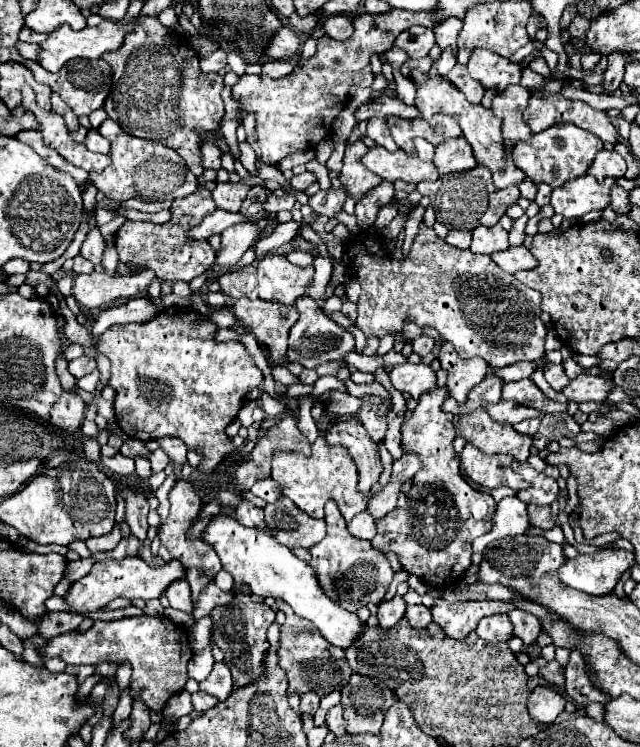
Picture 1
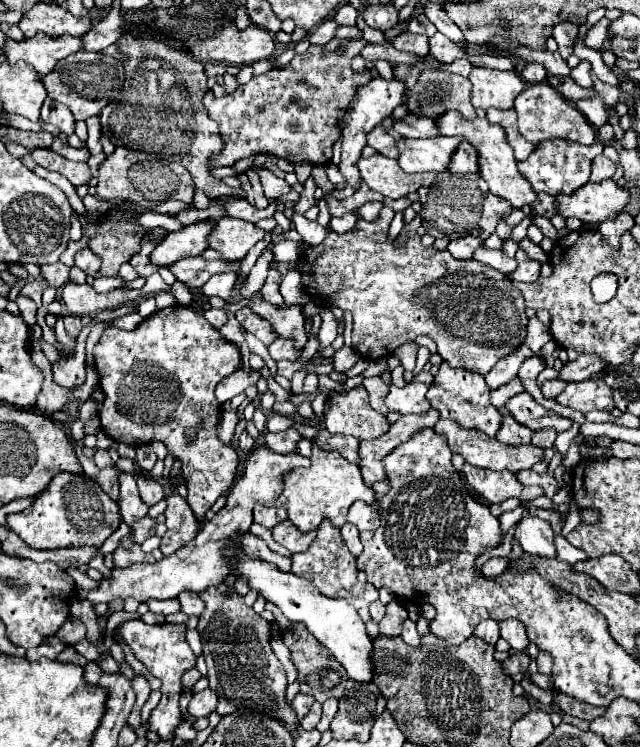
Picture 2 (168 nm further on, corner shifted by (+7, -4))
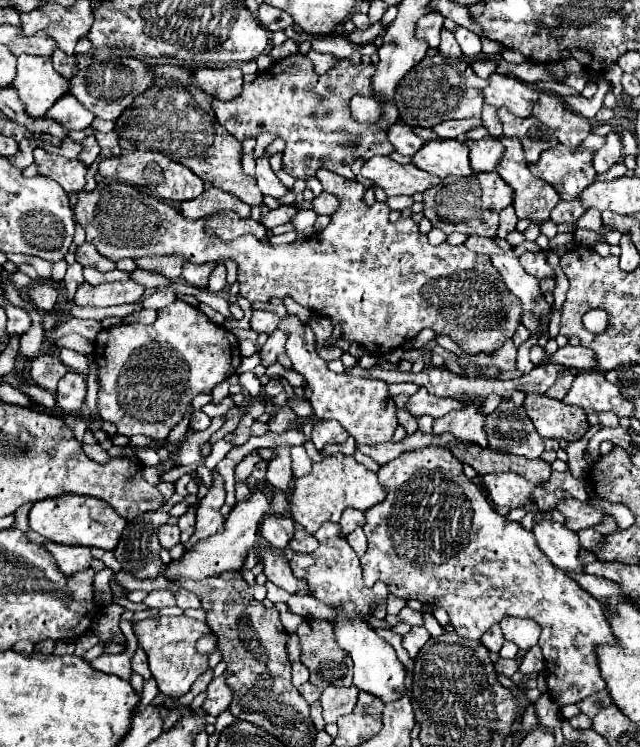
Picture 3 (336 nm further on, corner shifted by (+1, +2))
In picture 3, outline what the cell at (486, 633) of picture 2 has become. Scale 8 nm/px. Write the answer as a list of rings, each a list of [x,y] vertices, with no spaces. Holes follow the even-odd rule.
[[[493,625],[483,637],[481,637],[481,643],[489,649],[489,651],[493,651],[493,653],[499,653],[501,651],[501,647],[503,647],[503,633],[501,633],[501,627],[499,625]]]

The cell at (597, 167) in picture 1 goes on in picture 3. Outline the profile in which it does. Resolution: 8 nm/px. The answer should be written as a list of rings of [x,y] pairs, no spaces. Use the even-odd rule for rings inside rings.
[[[609,133],[605,137],[605,145],[595,151],[593,155],[593,167],[597,173],[605,173],[611,165],[615,165],[621,159],[621,139],[617,133]]]

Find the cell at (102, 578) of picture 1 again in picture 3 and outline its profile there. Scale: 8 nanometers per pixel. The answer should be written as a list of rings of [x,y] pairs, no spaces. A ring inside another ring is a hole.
[[[255,489],[249,501],[235,505],[235,509],[231,511],[231,515],[225,519],[225,531],[223,531],[223,533],[215,533],[215,535],[211,535],[209,539],[199,541],[191,551],[185,551],[185,555],[183,555],[183,559],[181,559],[179,563],[171,561],[169,565],[165,565],[163,571],[161,571],[161,575],[171,577],[171,579],[187,577],[187,579],[201,581],[201,579],[205,579],[205,577],[219,575],[219,573],[223,573],[223,571],[239,569],[239,567],[243,565],[245,557],[247,557],[247,551],[253,549],[253,545],[255,545],[259,521],[261,521],[269,511],[271,511],[271,501],[269,501],[269,497],[267,497],[261,489]]]

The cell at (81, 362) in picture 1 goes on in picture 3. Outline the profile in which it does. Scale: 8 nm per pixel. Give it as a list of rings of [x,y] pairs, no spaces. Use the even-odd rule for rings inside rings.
[[[65,373],[57,385],[57,405],[71,413],[71,411],[79,411],[81,405],[85,403],[85,395],[87,395],[87,383],[85,377],[79,373]]]

